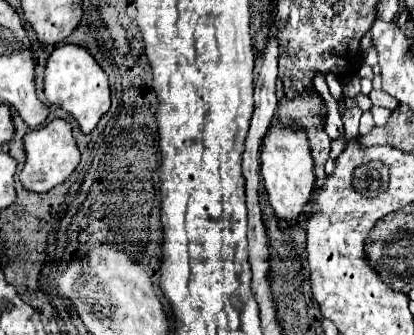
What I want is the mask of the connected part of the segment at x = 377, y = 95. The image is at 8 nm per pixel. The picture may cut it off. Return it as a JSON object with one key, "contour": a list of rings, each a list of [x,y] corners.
{"contour":[[[371,91],[369,99],[371,99],[373,107],[387,107],[387,109],[393,107],[393,97],[387,95],[387,93],[383,93],[383,91]]]}

